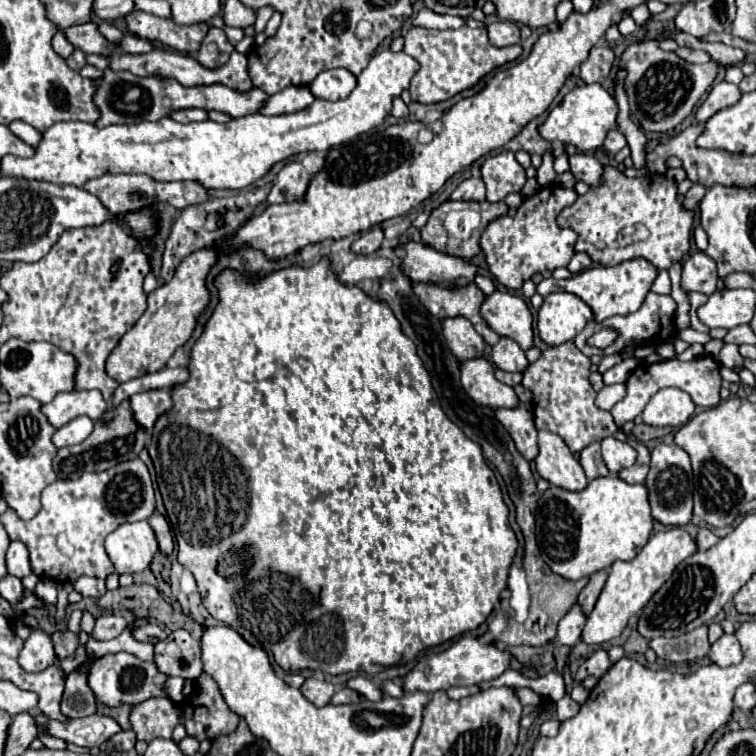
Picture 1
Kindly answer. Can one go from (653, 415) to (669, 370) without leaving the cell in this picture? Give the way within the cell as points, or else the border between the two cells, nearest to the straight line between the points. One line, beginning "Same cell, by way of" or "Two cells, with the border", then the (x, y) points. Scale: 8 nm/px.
Two cells, with the border (641, 415), (649, 400), (663, 388), (679, 388), (679, 390), (684, 390), (693, 399), (697, 410)

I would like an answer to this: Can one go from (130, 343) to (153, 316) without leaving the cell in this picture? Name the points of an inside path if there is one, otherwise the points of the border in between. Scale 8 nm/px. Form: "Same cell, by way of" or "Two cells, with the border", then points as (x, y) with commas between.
Same cell, by way of (144, 334)

